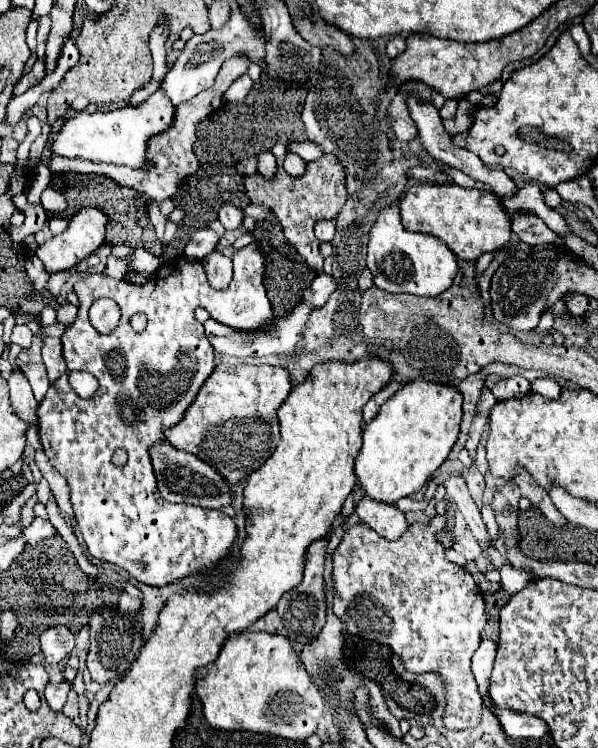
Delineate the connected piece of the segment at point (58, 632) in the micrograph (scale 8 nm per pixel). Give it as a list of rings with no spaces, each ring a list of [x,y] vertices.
[[[50,627],[40,635],[40,647],[46,663],[58,665],[74,649],[74,635],[66,627]]]

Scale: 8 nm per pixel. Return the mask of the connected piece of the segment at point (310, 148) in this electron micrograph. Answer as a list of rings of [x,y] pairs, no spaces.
[[[304,141],[302,145],[300,143],[290,143],[290,145],[286,145],[286,149],[288,149],[288,153],[300,155],[304,161],[314,161],[314,159],[322,157],[322,151],[310,141]]]

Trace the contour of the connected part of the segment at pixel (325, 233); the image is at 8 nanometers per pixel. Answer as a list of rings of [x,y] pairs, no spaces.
[[[318,221],[316,227],[314,227],[314,233],[316,233],[316,237],[318,237],[320,241],[332,241],[334,231],[336,231],[334,221]]]

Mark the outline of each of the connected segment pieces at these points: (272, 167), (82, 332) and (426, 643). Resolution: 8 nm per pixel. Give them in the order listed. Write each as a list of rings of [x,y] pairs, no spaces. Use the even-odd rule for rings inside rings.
[[[264,151],[258,155],[258,173],[268,177],[268,181],[274,177],[278,165],[276,165],[276,157],[270,151]]]
[[[246,245],[234,253],[234,279],[226,289],[214,289],[208,285],[206,271],[200,261],[190,257],[174,257],[166,261],[146,285],[132,285],[124,279],[112,279],[102,273],[86,275],[82,281],[74,285],[74,293],[78,295],[78,315],[74,323],[70,323],[60,341],[62,341],[62,355],[66,361],[66,369],[86,369],[98,379],[98,391],[90,399],[82,399],[68,383],[68,373],[56,379],[44,401],[38,407],[38,421],[40,421],[40,439],[42,447],[52,463],[52,467],[62,473],[70,485],[70,501],[74,509],[74,519],[82,531],[84,543],[92,557],[98,561],[114,563],[128,571],[136,581],[162,587],[170,581],[176,581],[192,571],[208,571],[216,567],[230,551],[236,539],[236,525],[232,517],[224,515],[222,511],[208,511],[196,509],[194,505],[176,505],[166,503],[156,487],[156,477],[152,471],[148,447],[152,443],[164,441],[162,429],[176,425],[188,405],[194,401],[196,393],[210,377],[214,369],[214,351],[206,347],[206,337],[202,323],[196,321],[194,309],[204,307],[212,319],[234,327],[238,331],[256,331],[266,327],[274,315],[272,305],[266,297],[264,289],[264,257],[258,251],[258,245]],[[108,297],[114,299],[120,307],[120,323],[110,335],[98,333],[88,321],[90,305],[100,299]],[[142,311],[146,315],[146,329],[136,333],[130,325],[132,315]],[[116,449],[128,451],[128,463],[124,467],[112,465],[112,455]]]
[[[434,515],[430,517],[430,521],[424,525],[424,523],[412,523],[404,533],[402,537],[398,537],[396,541],[388,541],[388,539],[382,539],[374,529],[370,529],[366,523],[358,523],[354,527],[350,527],[344,535],[342,535],[342,541],[340,545],[336,547],[332,559],[334,559],[334,569],[332,569],[332,581],[334,581],[334,613],[346,623],[346,629],[350,629],[350,633],[358,633],[358,635],[366,635],[370,641],[376,641],[376,643],[382,643],[382,645],[388,645],[392,651],[396,651],[406,669],[408,671],[414,671],[414,673],[428,673],[428,671],[434,671],[434,673],[440,673],[444,679],[446,679],[446,701],[448,701],[448,707],[444,711],[444,725],[448,729],[470,729],[470,727],[476,727],[478,721],[480,721],[480,709],[482,709],[482,699],[480,699],[480,693],[476,689],[476,681],[472,677],[472,669],[470,669],[470,659],[474,655],[474,651],[478,649],[480,645],[480,633],[486,625],[486,615],[484,615],[484,599],[482,599],[482,593],[474,581],[474,577],[464,569],[464,567],[458,567],[454,563],[450,563],[444,555],[444,547],[442,543],[436,541],[436,533],[442,531],[446,525],[446,517],[444,515]]]

